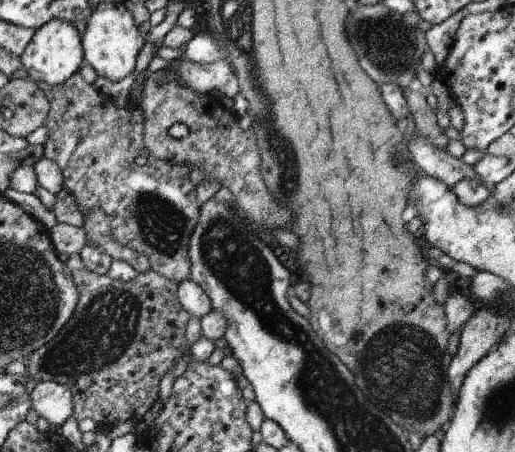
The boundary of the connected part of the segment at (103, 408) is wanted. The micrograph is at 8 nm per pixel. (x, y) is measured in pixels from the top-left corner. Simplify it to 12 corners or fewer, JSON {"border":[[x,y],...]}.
{"border":[[64,265],[77,304],[25,376],[72,417],[136,421],[187,354],[190,314],[150,268]]}

